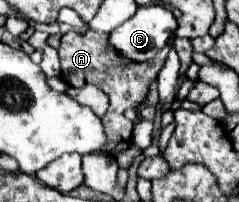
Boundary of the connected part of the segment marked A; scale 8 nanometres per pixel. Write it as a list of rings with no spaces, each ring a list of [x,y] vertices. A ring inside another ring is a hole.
[[[87,30],[85,34],[67,32],[61,38],[61,46],[57,52],[59,52],[59,60],[61,60],[63,80],[69,86],[93,84],[99,90],[103,90],[111,100],[107,114],[101,118],[103,126],[105,126],[105,134],[107,134],[107,146],[105,146],[105,150],[101,150],[101,154],[117,156],[123,148],[127,148],[131,144],[133,122],[127,120],[123,116],[123,112],[127,108],[137,108],[139,104],[145,102],[145,98],[149,94],[149,86],[155,82],[159,70],[163,68],[163,62],[165,62],[170,49],[171,47],[167,44],[150,61],[143,62],[143,64],[133,64],[133,62],[127,62],[123,56],[119,56],[109,46],[105,32],[95,32],[95,30]]]

